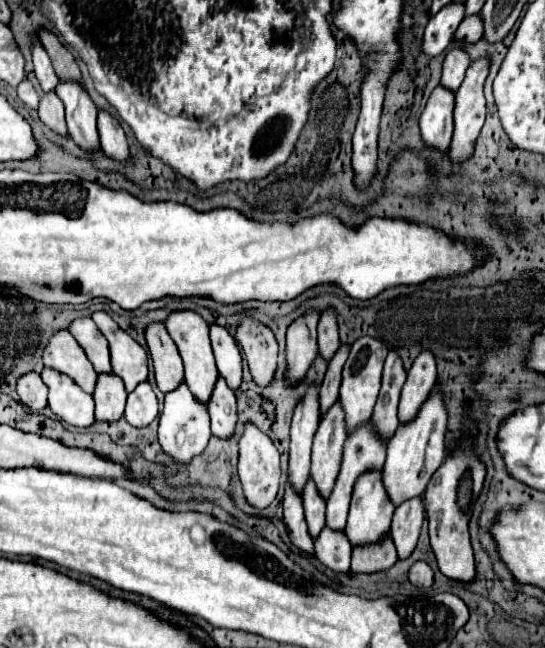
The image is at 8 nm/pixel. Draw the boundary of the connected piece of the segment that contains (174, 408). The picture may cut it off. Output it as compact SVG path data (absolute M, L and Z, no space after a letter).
M181 381L181 387L177 387L177 391L165 395L165 407L163 407L161 421L159 421L161 449L165 453L169 453L173 457L173 461L189 463L195 455L199 455L207 447L209 437L211 437L211 429L209 429L207 407L205 407L205 403L197 403L197 399L193 399L189 387L185 387L185 381Z

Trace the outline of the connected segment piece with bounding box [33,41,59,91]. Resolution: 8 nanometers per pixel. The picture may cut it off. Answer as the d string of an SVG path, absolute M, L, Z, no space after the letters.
M35 41L35 45L33 45L33 63L35 63L35 75L41 83L41 89L43 91L55 91L59 79L57 79L53 65L51 65L51 61L49 61L49 57L47 57L47 53L39 41Z

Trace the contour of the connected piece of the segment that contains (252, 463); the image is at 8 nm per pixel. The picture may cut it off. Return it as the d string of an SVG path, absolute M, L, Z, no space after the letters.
M253 423L243 425L243 435L239 439L239 479L243 483L243 491L247 501L257 507L265 509L277 495L279 489L279 451L273 441Z

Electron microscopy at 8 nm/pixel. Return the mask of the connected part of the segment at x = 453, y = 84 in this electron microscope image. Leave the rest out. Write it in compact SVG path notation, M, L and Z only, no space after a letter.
M451 49L443 63L443 79L441 85L449 87L449 91L457 91L465 79L465 71L469 69L469 55L463 49Z

